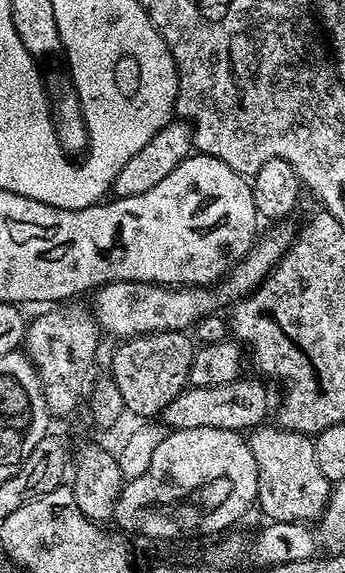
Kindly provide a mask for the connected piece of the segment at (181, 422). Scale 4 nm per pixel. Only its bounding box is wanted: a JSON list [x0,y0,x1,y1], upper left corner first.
[162,379,278,433]

